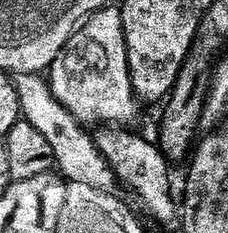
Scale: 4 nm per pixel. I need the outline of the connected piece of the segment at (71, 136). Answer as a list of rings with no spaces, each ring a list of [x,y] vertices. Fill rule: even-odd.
[[[21,75],[18,86],[23,118],[34,125],[34,129],[38,129],[38,133],[42,133],[50,141],[50,145],[54,145],[59,174],[74,185],[87,185],[89,189],[115,192],[118,180],[106,157],[98,149],[95,138],[91,134],[87,135],[84,132],[87,131],[85,124],[73,117],[54,97],[49,80],[40,75]]]

